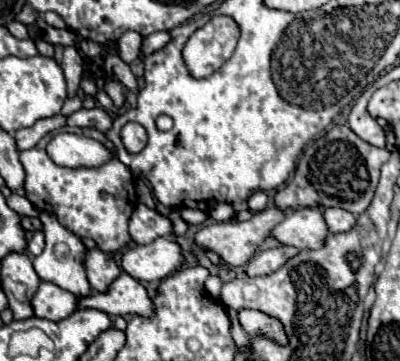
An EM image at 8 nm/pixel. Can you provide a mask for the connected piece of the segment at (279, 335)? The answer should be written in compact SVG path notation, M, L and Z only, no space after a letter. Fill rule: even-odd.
M241 309L241 311L237 311L237 319L251 339L263 335L263 337L269 337L271 341L275 341L277 345L287 345L287 341L289 341L281 321L267 313L261 313L255 309Z

